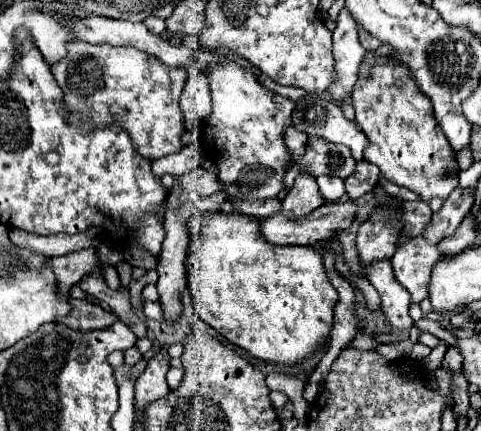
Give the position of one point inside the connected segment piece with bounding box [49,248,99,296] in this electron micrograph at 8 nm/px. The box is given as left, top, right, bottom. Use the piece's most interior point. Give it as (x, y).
(69, 269)

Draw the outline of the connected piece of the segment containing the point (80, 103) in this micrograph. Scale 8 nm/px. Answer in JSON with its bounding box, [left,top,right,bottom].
[51,40,187,160]

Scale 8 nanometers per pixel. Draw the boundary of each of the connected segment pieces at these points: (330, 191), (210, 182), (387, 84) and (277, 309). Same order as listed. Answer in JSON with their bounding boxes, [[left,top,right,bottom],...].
[[319,176,345,202],[179,170,221,202],[351,54,459,202],[187,214,337,364]]

